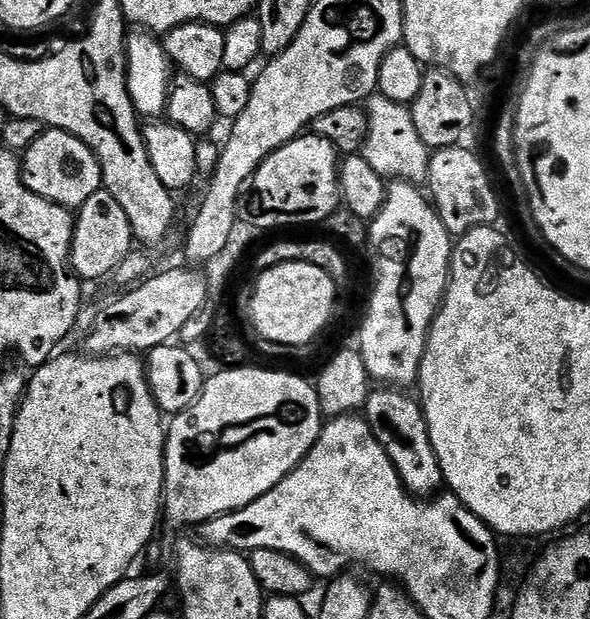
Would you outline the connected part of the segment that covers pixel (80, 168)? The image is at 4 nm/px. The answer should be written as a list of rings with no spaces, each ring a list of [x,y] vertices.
[[[45,128],[43,135],[22,154],[22,180],[24,186],[42,199],[64,205],[73,211],[79,210],[90,195],[102,188],[104,180],[96,153],[65,129]]]

